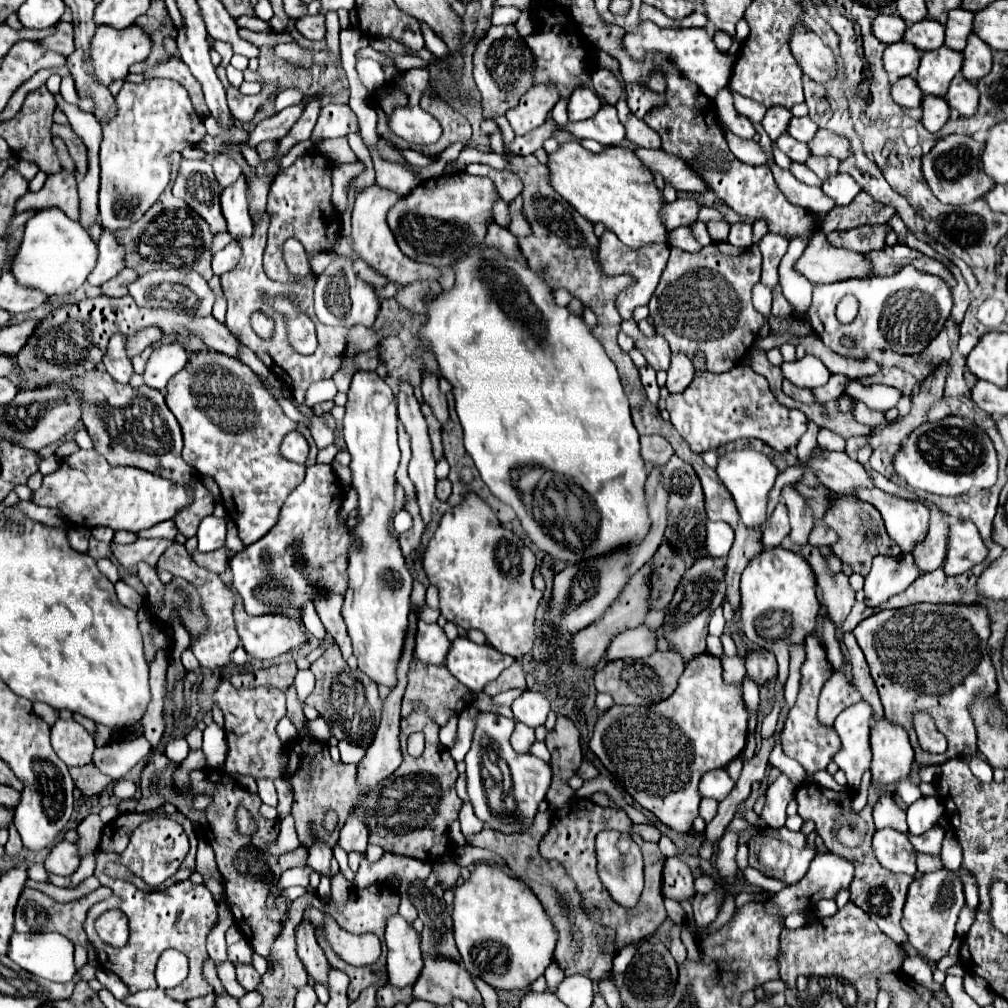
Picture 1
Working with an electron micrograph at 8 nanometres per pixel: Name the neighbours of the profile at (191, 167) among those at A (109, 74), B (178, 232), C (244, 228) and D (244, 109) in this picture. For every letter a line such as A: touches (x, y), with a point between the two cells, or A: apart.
A: apart
B: touches (192, 209)
C: touches (221, 210)
D: apart

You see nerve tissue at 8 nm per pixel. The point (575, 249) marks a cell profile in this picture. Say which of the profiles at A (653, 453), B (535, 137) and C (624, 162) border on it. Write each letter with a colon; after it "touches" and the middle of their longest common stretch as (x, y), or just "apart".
A: touches (663, 437)
B: touches (524, 155)
C: touches (563, 197)

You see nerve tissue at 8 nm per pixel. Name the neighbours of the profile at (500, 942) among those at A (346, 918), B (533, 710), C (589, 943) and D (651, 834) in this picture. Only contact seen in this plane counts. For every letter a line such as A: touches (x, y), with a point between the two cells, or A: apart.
A: apart
B: apart
C: touches (541, 905)
D: apart

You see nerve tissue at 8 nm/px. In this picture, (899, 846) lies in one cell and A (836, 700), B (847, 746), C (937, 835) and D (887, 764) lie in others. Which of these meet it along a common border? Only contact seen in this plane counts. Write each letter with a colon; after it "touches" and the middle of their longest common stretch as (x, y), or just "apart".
A: apart
B: apart
C: touches (910, 842)
D: apart

